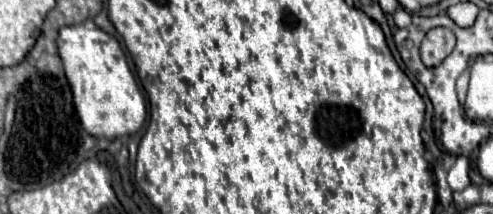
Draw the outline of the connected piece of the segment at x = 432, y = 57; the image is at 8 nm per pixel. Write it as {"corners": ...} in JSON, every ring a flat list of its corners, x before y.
{"corners":[[442,27,442,30,430,30,420,45,420,57,426,68,438,66,454,48,456,36,451,29]]}

